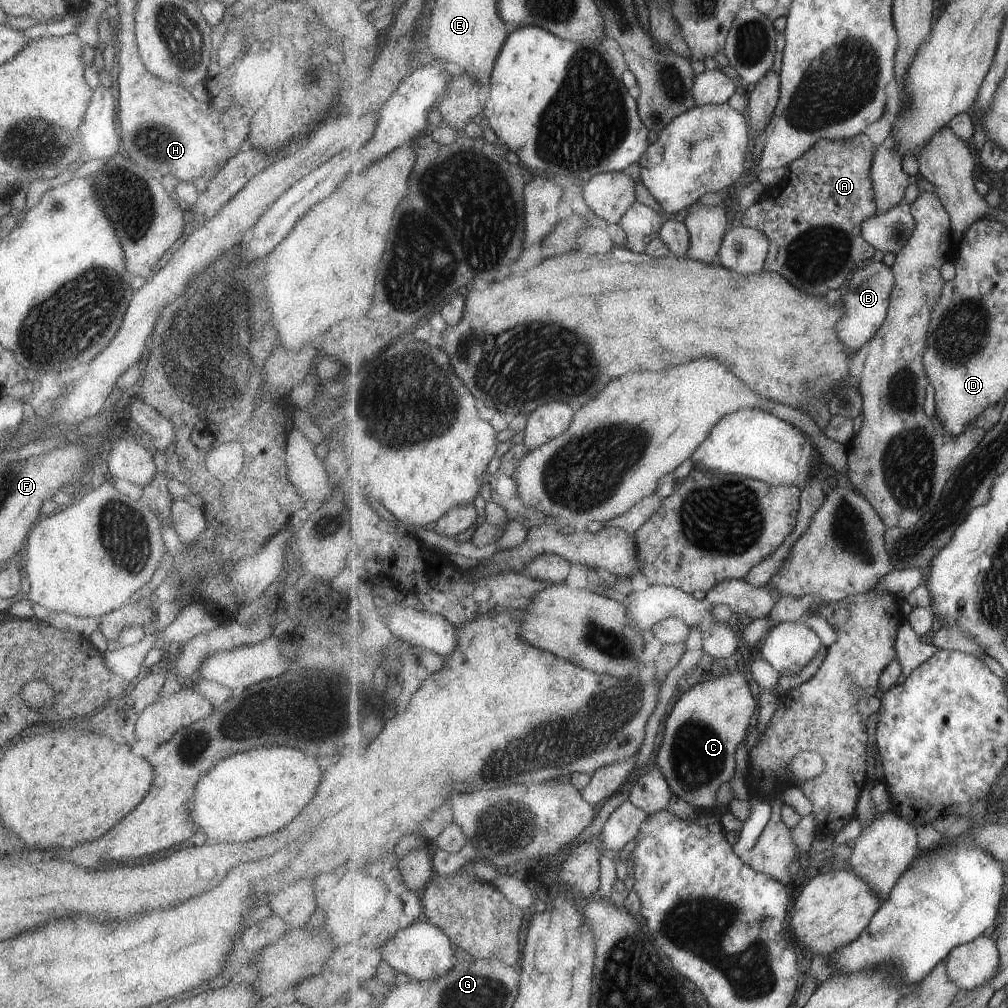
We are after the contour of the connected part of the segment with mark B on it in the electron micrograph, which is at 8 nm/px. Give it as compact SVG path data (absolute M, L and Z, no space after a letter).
M872 261L865 265L865 268L857 269L853 280L849 281L849 287L841 302L846 306L846 313L837 324L837 330L841 330L837 334L841 336L841 340L848 346L851 354L857 352L871 336L875 336L888 318L895 283L893 270L883 261Z

